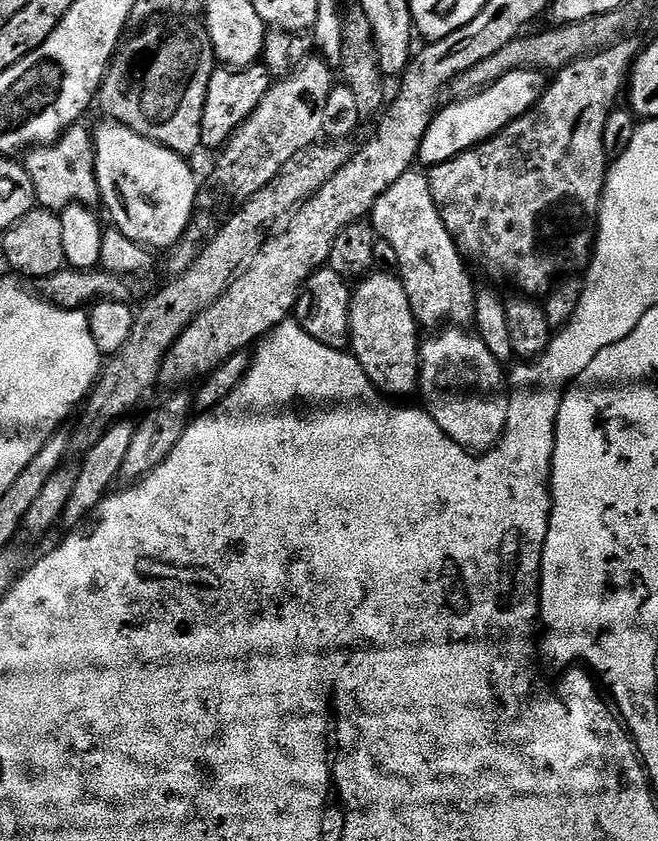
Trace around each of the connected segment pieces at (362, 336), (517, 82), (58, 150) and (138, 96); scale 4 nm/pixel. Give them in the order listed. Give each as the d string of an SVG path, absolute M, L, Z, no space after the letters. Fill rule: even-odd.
M369 274L355 285L350 306L350 330L351 355L355 356L373 386L392 398L408 396L417 391L420 382L422 336L416 333L416 315L412 312L410 298L406 298L404 284L398 278L390 274Z
M514 70L498 78L498 82L482 89L481 92L475 92L473 96L467 96L464 100L456 100L449 108L441 107L433 115L430 126L422 138L419 163L428 164L427 166L445 164L446 161L469 152L476 145L491 140L506 126L510 126L515 120L531 112L544 95L545 87L546 80L541 73Z
M73 124L52 144L33 148L23 157L24 169L30 174L30 182L34 182L37 205L47 212L59 214L72 204L96 206L101 203L96 177L96 141L86 124Z
M168 18L165 24L156 24L157 22L149 23L141 30L137 36L129 35L127 39L121 43L120 47L116 50L116 55L112 57L111 64L108 65L108 72L104 75L104 83L101 84L98 93L98 108L105 112L109 121L121 124L123 128L129 128L134 134L138 134L142 138L146 138L150 142L160 144L164 148L168 148L171 152L176 152L177 155L188 158L191 157L191 152L195 148L201 147L200 135L202 134L202 114L206 110L206 90L210 86L210 78L213 72L218 67L218 61L216 59L216 51L212 49L212 43L208 37L208 29L203 23L197 22L192 18Z

